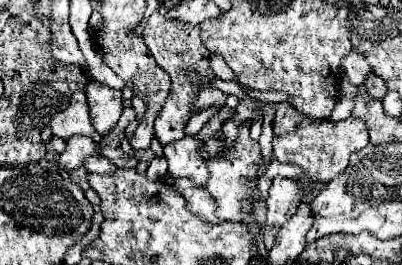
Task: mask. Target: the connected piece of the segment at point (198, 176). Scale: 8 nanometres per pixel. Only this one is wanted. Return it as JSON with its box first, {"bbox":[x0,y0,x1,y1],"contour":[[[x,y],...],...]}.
{"bbox":[165,137,207,187],"contour":[[[183,137],[179,141],[169,143],[165,149],[165,157],[169,159],[169,173],[173,177],[189,177],[195,185],[203,187],[207,181],[207,167],[197,151],[195,137]]]}

